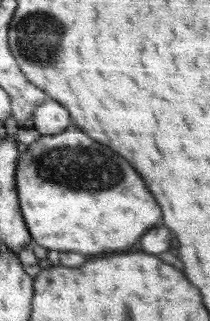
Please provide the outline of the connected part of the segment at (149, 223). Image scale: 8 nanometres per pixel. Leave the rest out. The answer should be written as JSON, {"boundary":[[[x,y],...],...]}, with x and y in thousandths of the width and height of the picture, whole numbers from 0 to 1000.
{"boundary":[[[324,393],[286,417],[195,421],[129,452],[114,486],[76,517],[76,592],[148,741],[233,779],[362,779],[390,791],[476,791],[600,779],[771,679],[762,642],[705,598],[686,561],[648,530],[543,467],[438,436],[362,393]]]}

